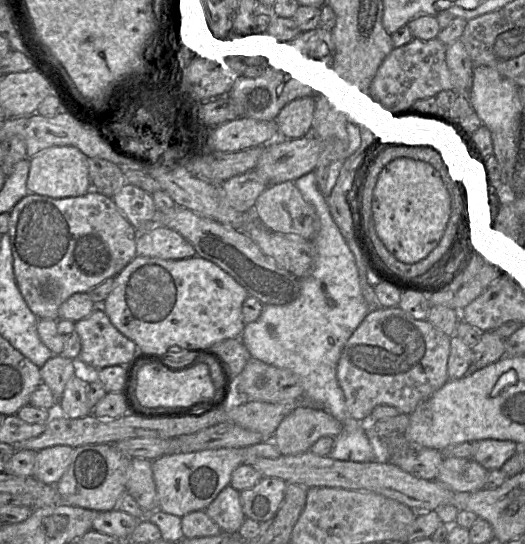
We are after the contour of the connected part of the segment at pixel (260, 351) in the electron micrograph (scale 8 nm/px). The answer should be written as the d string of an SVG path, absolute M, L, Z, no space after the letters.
M314 171L302 175L294 181L304 199L313 205L320 219L320 230L312 240L316 248L316 262L312 272L301 278L300 293L295 300L284 305L264 305L259 318L245 324L241 340L252 358L263 361L280 369L286 369L297 375L304 388L304 397L321 406L342 425L342 430L335 437L334 446L329 454L333 459L355 462L377 460L375 449L367 437L367 422L354 419L347 410L343 391L337 380L337 364L348 339L370 312L360 287L355 258L343 235L335 223L326 199L320 192Z

